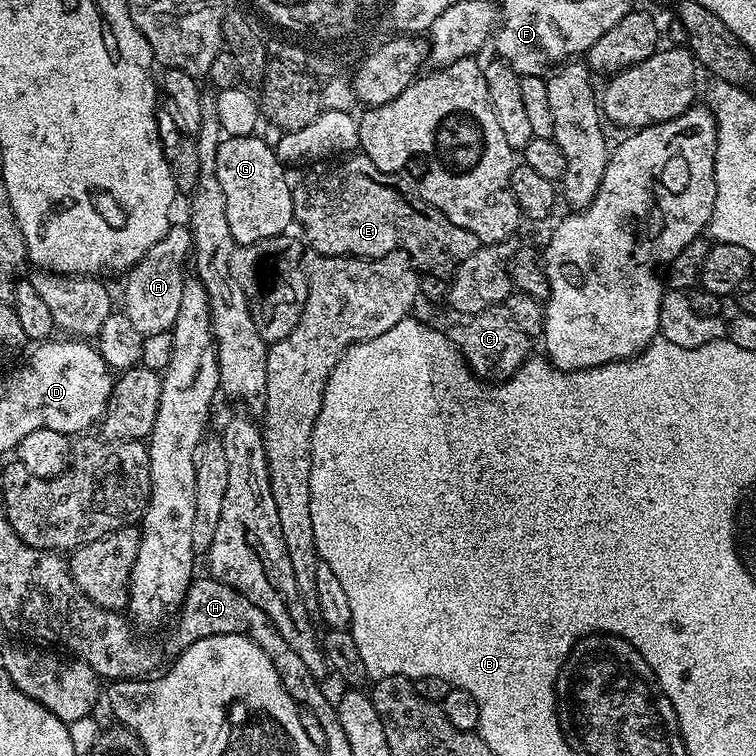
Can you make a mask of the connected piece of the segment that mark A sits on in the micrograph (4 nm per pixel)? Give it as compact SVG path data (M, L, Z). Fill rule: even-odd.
M173 223L168 233L158 242L154 242L154 246L146 250L144 257L126 272L128 281L124 284L122 311L143 337L171 332L178 318L182 286L186 279L184 260L186 264L192 251L192 233L183 223L180 224Z

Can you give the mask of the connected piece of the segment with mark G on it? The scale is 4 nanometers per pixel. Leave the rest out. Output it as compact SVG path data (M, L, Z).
M259 135L229 136L217 150L216 169L226 194L226 214L230 234L237 245L253 244L266 238L285 235L293 227L292 184L284 184L283 167L278 166L275 151L260 144Z

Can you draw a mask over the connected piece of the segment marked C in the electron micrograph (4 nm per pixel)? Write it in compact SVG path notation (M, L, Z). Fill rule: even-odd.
M487 308L459 322L461 324L454 325L450 331L450 339L479 379L485 382L508 380L529 359L530 337L512 321L507 308Z

